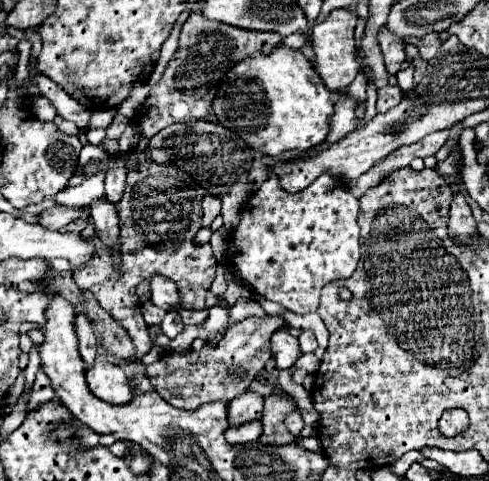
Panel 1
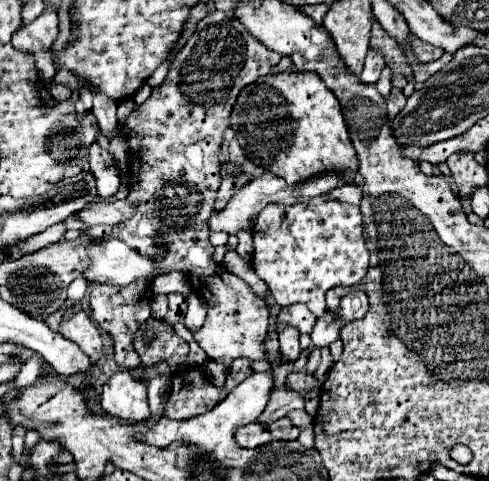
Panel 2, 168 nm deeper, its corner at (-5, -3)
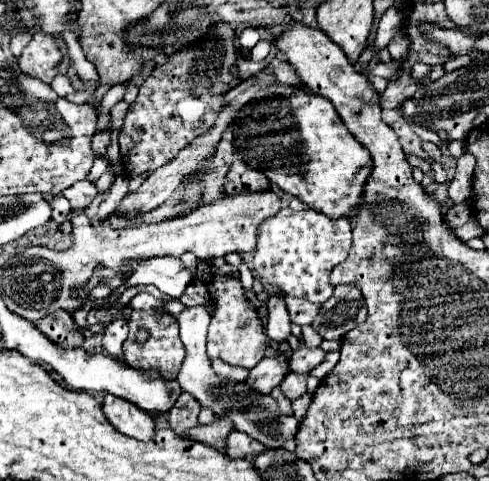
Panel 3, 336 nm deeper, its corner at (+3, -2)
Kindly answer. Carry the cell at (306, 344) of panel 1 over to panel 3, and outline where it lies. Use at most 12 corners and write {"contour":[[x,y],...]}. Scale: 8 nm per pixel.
{"contour":[[336,285],[312,327],[324,339],[366,321],[354,285]]}

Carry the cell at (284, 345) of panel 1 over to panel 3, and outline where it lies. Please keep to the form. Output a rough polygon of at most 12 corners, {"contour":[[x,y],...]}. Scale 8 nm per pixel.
{"contour":[[284,297],[268,299],[268,337],[284,341],[290,335]]}

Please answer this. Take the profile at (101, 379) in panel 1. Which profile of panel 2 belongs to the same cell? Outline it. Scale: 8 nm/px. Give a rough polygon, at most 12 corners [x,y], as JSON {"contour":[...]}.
{"contour":[[126,370],[108,378],[100,404],[128,422],[150,416],[146,386]]}

